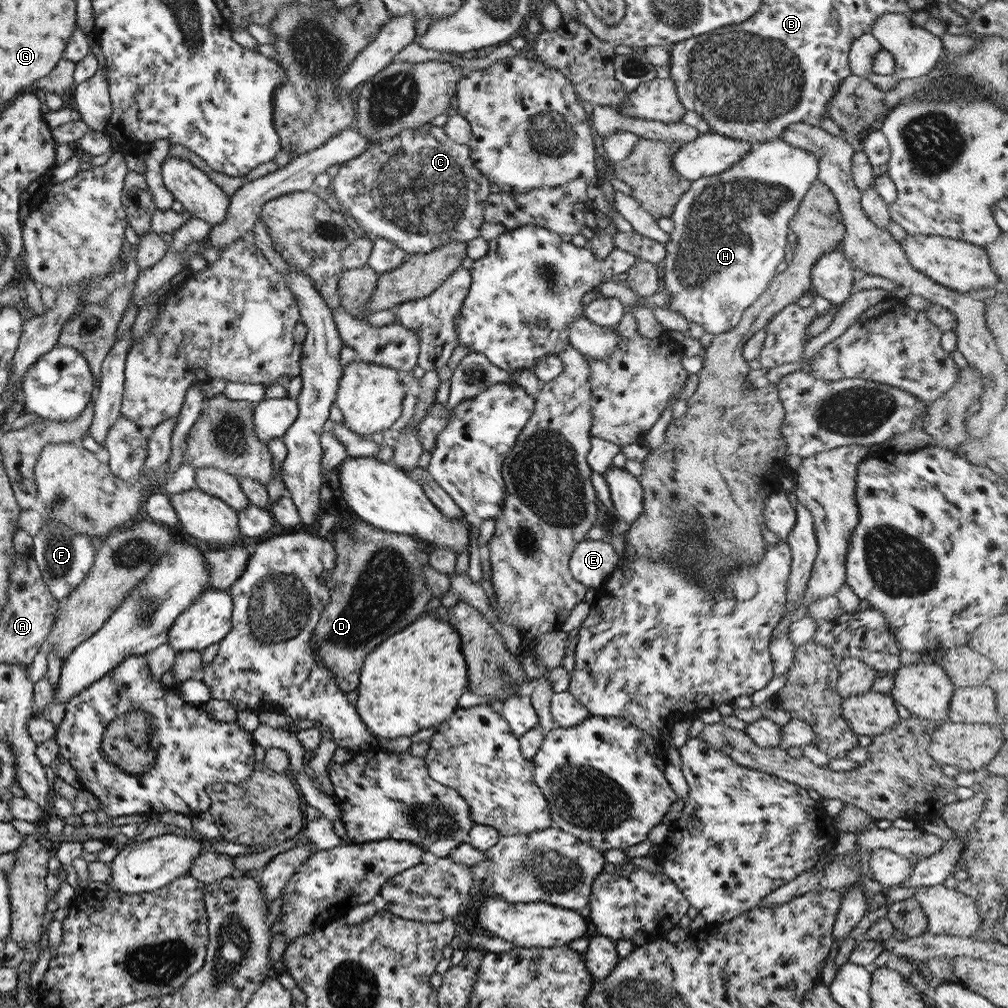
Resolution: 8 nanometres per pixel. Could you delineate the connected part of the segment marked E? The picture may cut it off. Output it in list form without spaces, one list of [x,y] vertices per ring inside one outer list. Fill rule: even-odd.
[[[605,539],[578,542],[570,554],[568,571],[579,584],[597,589],[615,570],[619,556]]]

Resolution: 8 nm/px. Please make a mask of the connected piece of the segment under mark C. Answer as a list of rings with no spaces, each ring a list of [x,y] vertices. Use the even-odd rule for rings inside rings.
[[[428,124],[402,131],[341,164],[332,179],[335,200],[369,238],[392,242],[408,255],[422,255],[448,242],[469,242],[479,237],[489,181],[471,161],[467,145],[452,141],[438,126]]]

